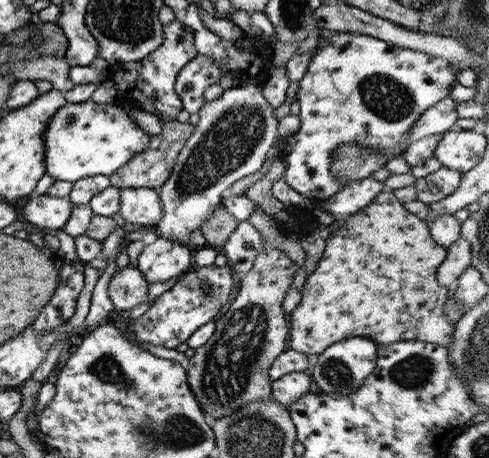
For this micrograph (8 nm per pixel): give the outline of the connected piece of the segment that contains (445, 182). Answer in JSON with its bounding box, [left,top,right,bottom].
[413,167,462,203]

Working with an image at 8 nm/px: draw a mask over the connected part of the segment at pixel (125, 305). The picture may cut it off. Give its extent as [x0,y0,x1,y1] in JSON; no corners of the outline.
[108,264,149,317]

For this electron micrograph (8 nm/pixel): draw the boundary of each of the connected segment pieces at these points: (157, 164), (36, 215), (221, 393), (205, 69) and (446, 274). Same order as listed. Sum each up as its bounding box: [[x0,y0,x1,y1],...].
[[110,119,195,190],[18,194,72,229],[187,238,299,419],[175,54,222,114],[438,236,472,288]]

